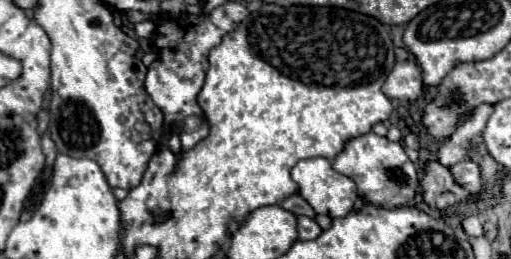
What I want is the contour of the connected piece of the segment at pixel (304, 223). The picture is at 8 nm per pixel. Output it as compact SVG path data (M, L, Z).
M297 216L297 234L299 240L313 240L315 236L319 236L321 228L317 226L317 222L313 218L307 216Z

